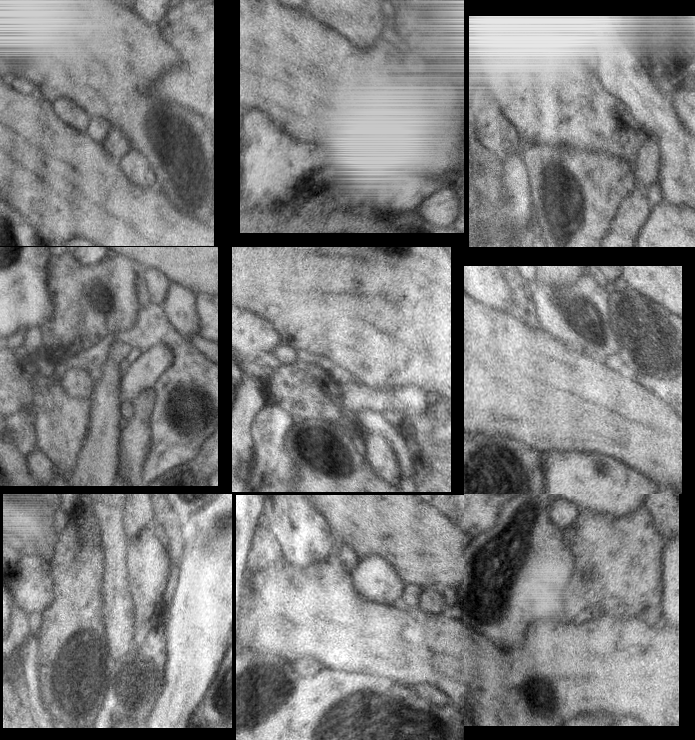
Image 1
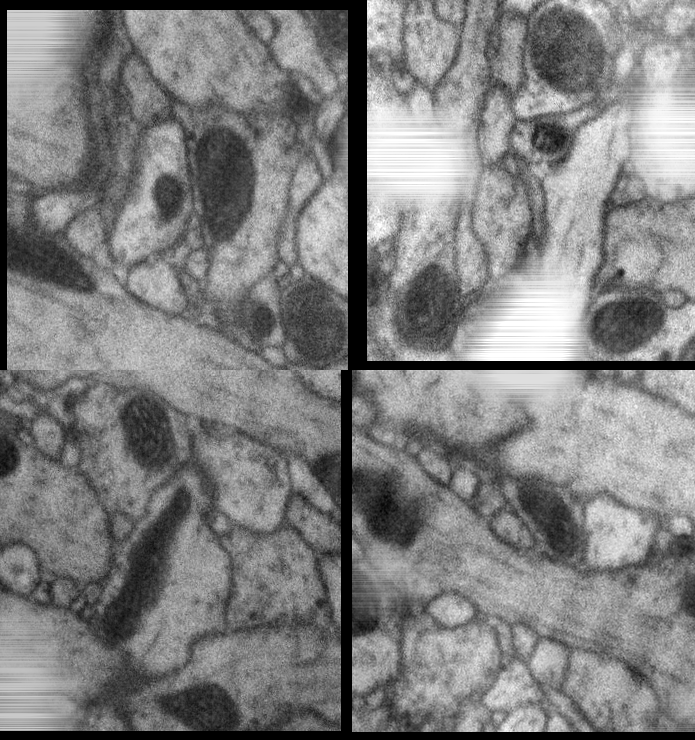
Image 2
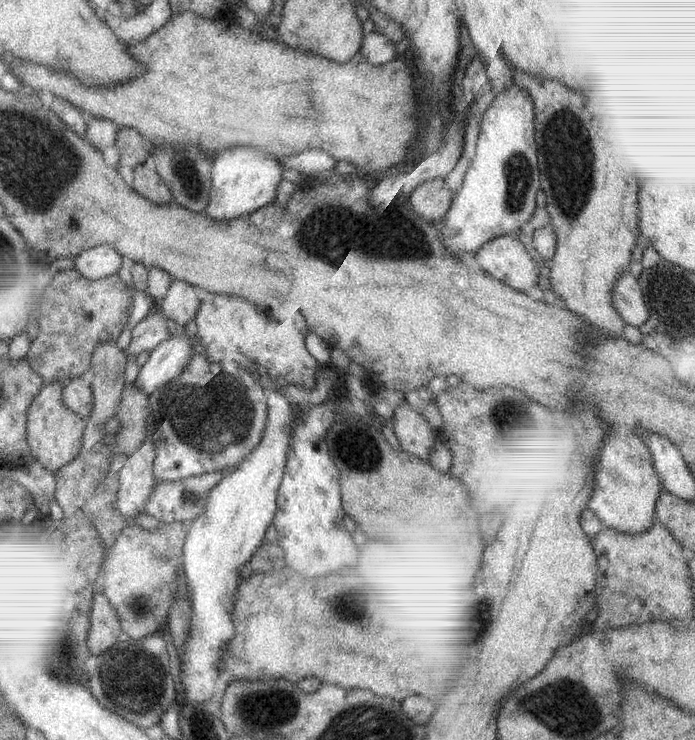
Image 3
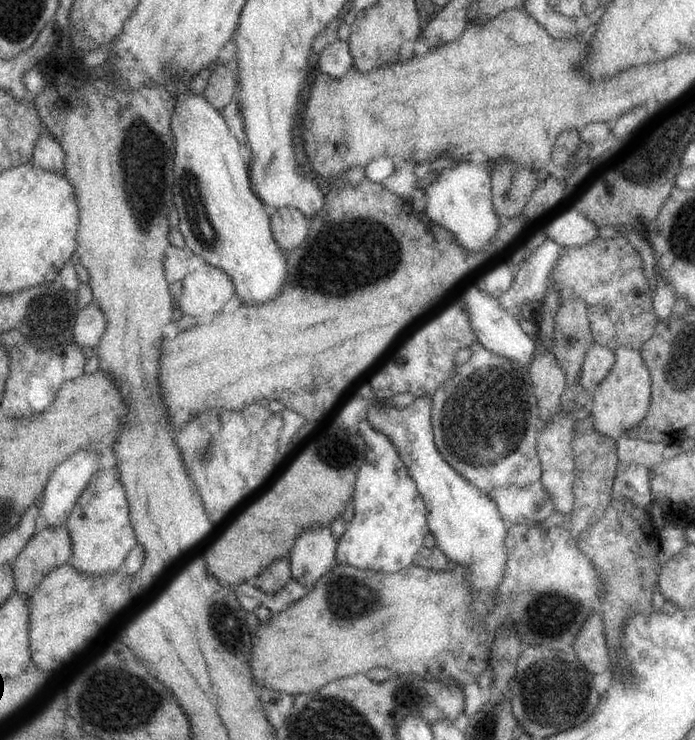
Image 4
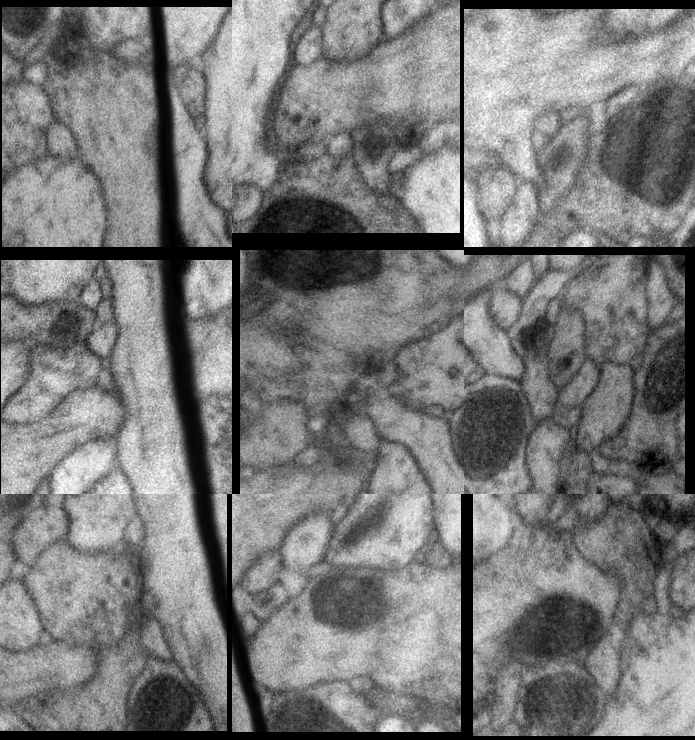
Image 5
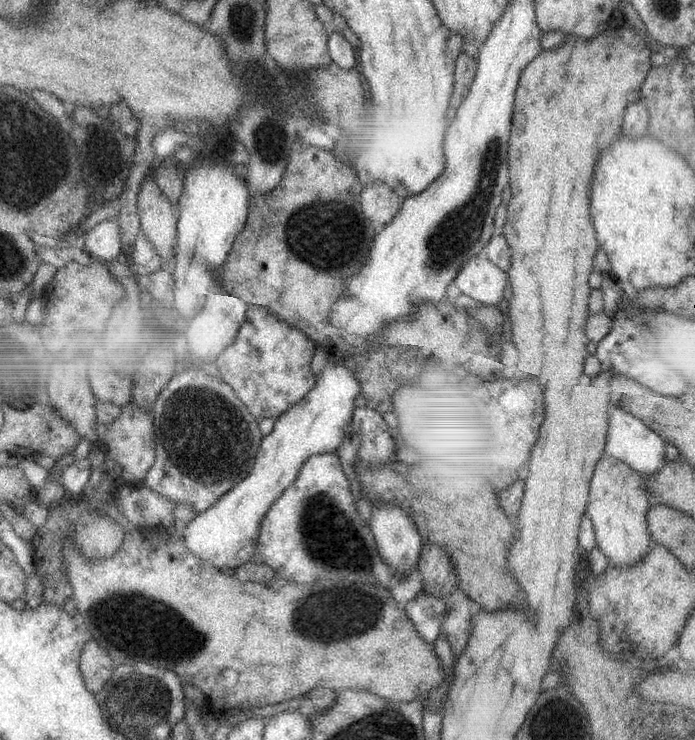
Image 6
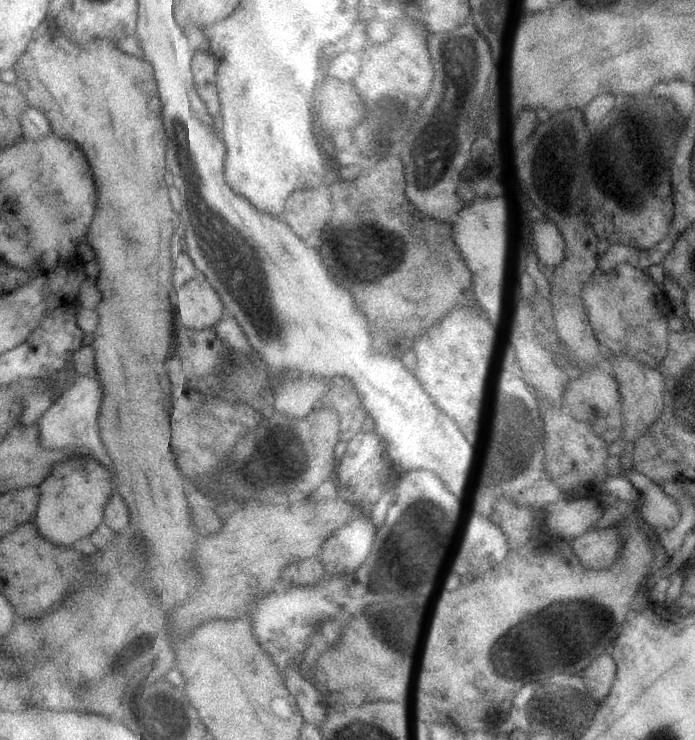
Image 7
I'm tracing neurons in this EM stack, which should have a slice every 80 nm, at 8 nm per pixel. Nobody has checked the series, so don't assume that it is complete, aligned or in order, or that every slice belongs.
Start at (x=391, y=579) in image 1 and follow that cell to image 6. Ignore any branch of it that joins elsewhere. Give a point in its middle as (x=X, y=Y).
(x=396, y=537)

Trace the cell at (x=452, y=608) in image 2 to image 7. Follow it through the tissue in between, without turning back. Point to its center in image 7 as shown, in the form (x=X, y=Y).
(x=548, y=245)

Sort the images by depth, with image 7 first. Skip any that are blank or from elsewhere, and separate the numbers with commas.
7, 6, 5, 4, 3, 2, 1

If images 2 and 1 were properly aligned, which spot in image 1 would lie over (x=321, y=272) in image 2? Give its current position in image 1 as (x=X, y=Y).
(x=642, y=287)

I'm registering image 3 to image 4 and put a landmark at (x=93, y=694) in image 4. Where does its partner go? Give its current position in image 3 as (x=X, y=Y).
(x=584, y=705)

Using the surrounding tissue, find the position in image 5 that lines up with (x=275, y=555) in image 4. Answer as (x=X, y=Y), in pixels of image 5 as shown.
(x=261, y=559)

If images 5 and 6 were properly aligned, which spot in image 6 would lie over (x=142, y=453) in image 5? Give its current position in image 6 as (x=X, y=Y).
(x=589, y=433)

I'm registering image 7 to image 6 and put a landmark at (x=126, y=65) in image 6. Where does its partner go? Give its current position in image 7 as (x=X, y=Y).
(x=524, y=79)

